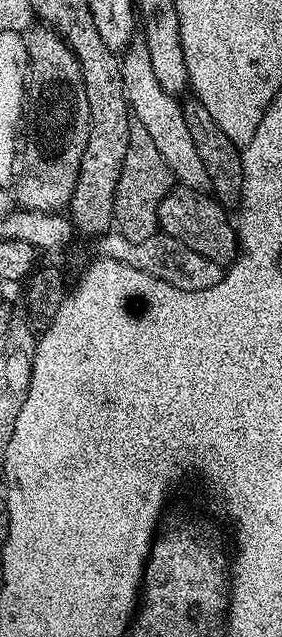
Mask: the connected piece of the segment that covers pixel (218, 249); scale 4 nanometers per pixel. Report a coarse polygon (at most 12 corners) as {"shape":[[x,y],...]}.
{"shape":[[173,185],[158,226],[228,264],[238,253],[229,211],[211,193]]}

